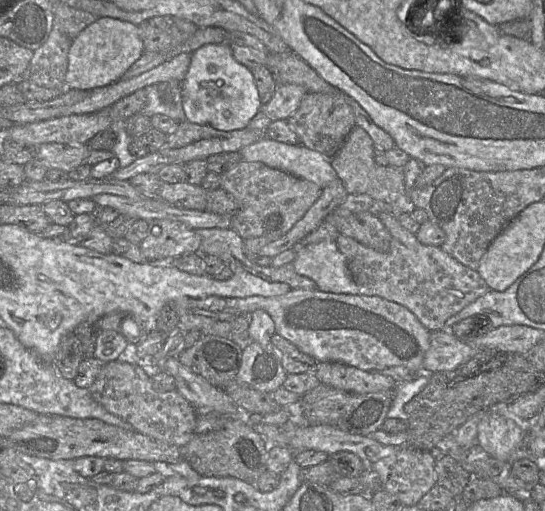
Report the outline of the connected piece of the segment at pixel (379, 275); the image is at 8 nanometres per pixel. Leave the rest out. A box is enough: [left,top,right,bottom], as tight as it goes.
[336,212,490,331]

